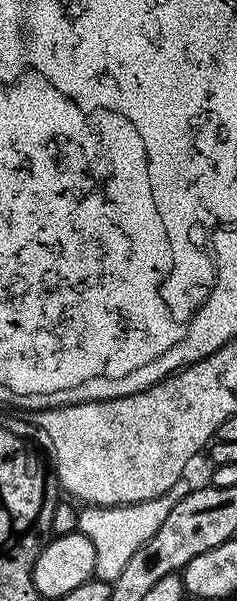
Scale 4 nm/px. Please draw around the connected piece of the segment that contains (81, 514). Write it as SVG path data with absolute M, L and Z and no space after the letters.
M183 479L172 483L172 487L168 487L168 491L164 491L164 495L156 495L152 499L140 503L131 505L83 504L82 509L77 510L77 532L83 533L88 539L88 543L92 543L92 551L96 551L94 577L97 580L113 583L120 575L120 571L124 571L124 567L132 560L132 555L136 555L136 551L140 551L140 547L144 547L144 543L148 543L148 539L152 539L152 535L156 535L156 531L160 531L160 527L164 523L164 519L168 519L172 507L176 507L176 503L180 503L180 499L184 499L184 495L190 493L192 485L188 481Z

